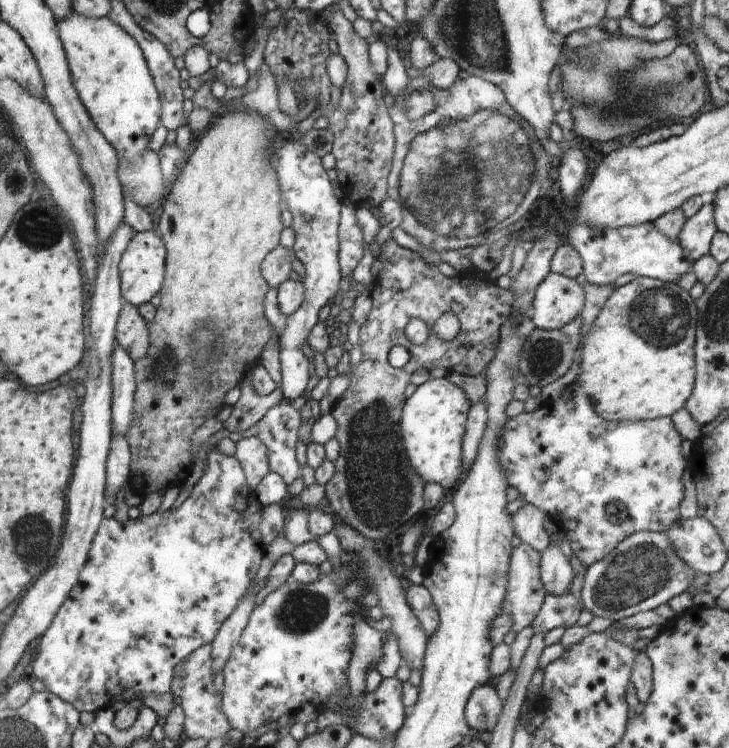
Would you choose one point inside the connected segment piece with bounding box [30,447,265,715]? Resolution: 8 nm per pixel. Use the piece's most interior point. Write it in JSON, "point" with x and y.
{"point":[155,589]}

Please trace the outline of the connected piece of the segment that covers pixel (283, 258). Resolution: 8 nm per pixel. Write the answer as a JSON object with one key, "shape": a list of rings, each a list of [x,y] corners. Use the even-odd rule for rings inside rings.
{"shape":[[[276,246],[261,264],[262,277],[268,282],[269,288],[277,289],[282,282],[286,282],[292,271],[292,262],[296,254],[292,248]]]}

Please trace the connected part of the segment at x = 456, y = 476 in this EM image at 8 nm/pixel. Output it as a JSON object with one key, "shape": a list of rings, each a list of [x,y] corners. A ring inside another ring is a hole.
{"shape":[[[430,377],[406,399],[400,418],[400,434],[408,461],[416,474],[420,474],[424,484],[436,482],[448,491],[456,488],[464,477],[466,471],[462,470],[462,444],[471,404],[464,390],[446,377]]]}

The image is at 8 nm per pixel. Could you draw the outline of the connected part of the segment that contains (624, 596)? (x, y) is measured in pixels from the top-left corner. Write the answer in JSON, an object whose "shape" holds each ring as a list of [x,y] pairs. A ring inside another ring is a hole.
{"shape":[[[651,531],[634,532],[622,540],[611,554],[599,562],[587,566],[586,570],[586,580],[584,580],[581,592],[583,609],[588,610],[593,617],[602,617],[614,620],[614,622],[630,618],[639,612],[654,610],[660,605],[668,603],[675,596],[687,591],[692,580],[697,576],[686,562],[682,562],[676,556],[674,548],[670,546],[670,542],[666,538],[666,533]]]}

